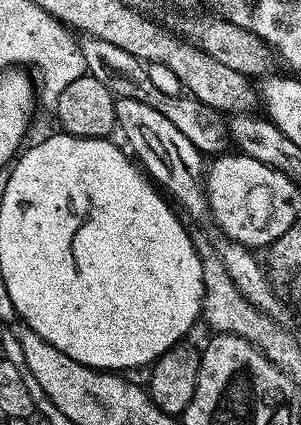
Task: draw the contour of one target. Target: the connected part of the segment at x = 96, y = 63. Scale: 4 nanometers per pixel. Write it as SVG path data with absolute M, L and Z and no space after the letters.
M85 35L79 44L83 60L86 61L88 74L95 76L108 91L113 92L114 96L134 98L135 100L145 102L147 105L153 107L153 109L157 109L203 155L208 154L211 145L219 144L222 139L224 141L225 121L224 118L221 119L218 113L215 112L217 110L211 109L206 111L206 108L197 99L189 95L179 97L161 92L157 88L156 81L149 76L150 68L142 60L133 59L131 53L127 53L127 49L119 49L119 45L111 45L111 41L103 41L90 35Z

